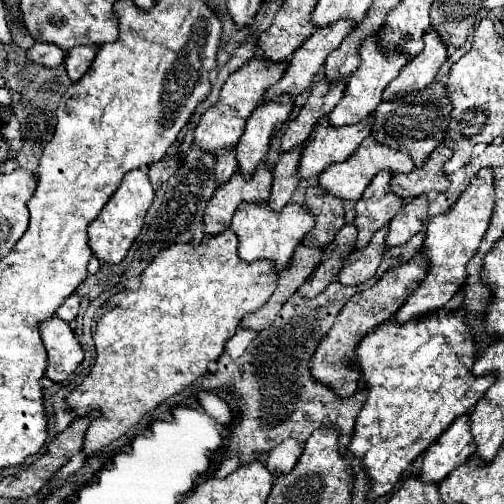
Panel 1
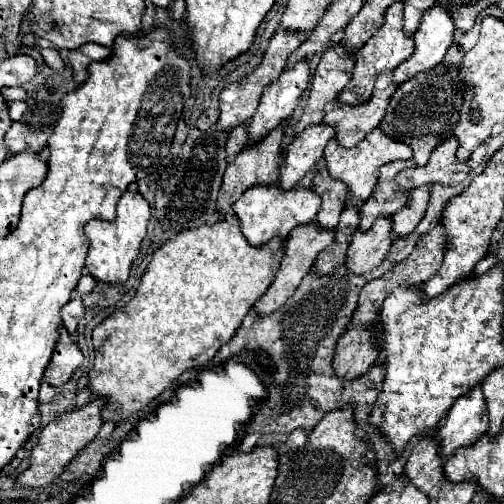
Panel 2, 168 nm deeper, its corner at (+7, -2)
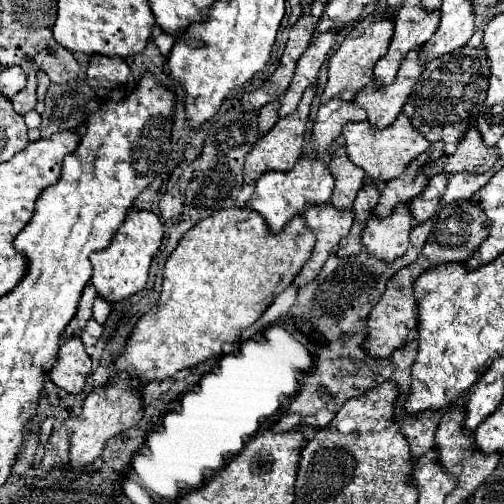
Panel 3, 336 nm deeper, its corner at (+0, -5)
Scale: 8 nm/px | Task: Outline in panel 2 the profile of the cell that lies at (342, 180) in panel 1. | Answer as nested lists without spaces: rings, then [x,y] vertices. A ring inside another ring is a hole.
[[[380,128],[372,130],[356,148],[340,148],[340,144],[336,144],[334,140],[328,142],[328,146],[324,148],[324,164],[330,172],[330,176],[334,180],[340,180],[346,184],[346,188],[352,192],[352,196],[356,200],[366,200],[374,186],[376,186],[376,180],[378,180],[378,168],[382,164],[388,164],[388,162],[394,162],[394,160],[410,160],[412,158],[412,150],[406,146],[406,144],[400,144],[388,136],[384,136],[380,132]]]

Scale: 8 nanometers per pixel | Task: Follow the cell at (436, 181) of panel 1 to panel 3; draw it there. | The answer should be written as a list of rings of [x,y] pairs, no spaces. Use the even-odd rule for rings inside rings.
[[[471,127],[463,141],[457,145],[457,151],[453,155],[443,155],[441,159],[427,163],[423,169],[429,177],[437,173],[485,173],[497,163],[499,155],[497,151],[491,151],[489,145],[481,139],[481,133],[477,127]]]

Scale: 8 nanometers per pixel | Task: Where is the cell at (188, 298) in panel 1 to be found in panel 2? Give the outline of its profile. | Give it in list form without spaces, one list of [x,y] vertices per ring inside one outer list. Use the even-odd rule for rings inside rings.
[[[232,216],[212,226],[184,230],[160,246],[134,298],[92,332],[96,360],[86,388],[94,398],[106,402],[102,408],[104,422],[128,420],[188,368],[204,368],[272,284],[284,256],[284,244],[284,240],[276,240],[276,244],[252,248]]]

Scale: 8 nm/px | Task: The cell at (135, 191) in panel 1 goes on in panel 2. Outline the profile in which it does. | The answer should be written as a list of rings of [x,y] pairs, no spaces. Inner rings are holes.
[[[126,190],[118,202],[118,214],[116,220],[108,222],[102,218],[94,218],[84,226],[84,232],[88,236],[90,248],[86,256],[86,270],[102,282],[126,282],[130,274],[130,266],[134,258],[140,252],[140,242],[146,236],[146,226],[150,218],[150,204],[140,192]]]

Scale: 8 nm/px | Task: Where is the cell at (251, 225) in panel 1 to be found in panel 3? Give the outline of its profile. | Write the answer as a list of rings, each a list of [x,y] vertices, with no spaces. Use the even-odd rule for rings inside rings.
[[[301,157],[291,171],[267,171],[263,177],[259,177],[257,189],[249,197],[247,207],[261,213],[265,217],[267,225],[271,227],[271,231],[275,231],[275,233],[281,231],[287,225],[287,221],[291,221],[295,215],[303,213],[303,209],[309,203],[321,205],[331,199],[333,175],[325,167],[327,165],[317,157]]]

